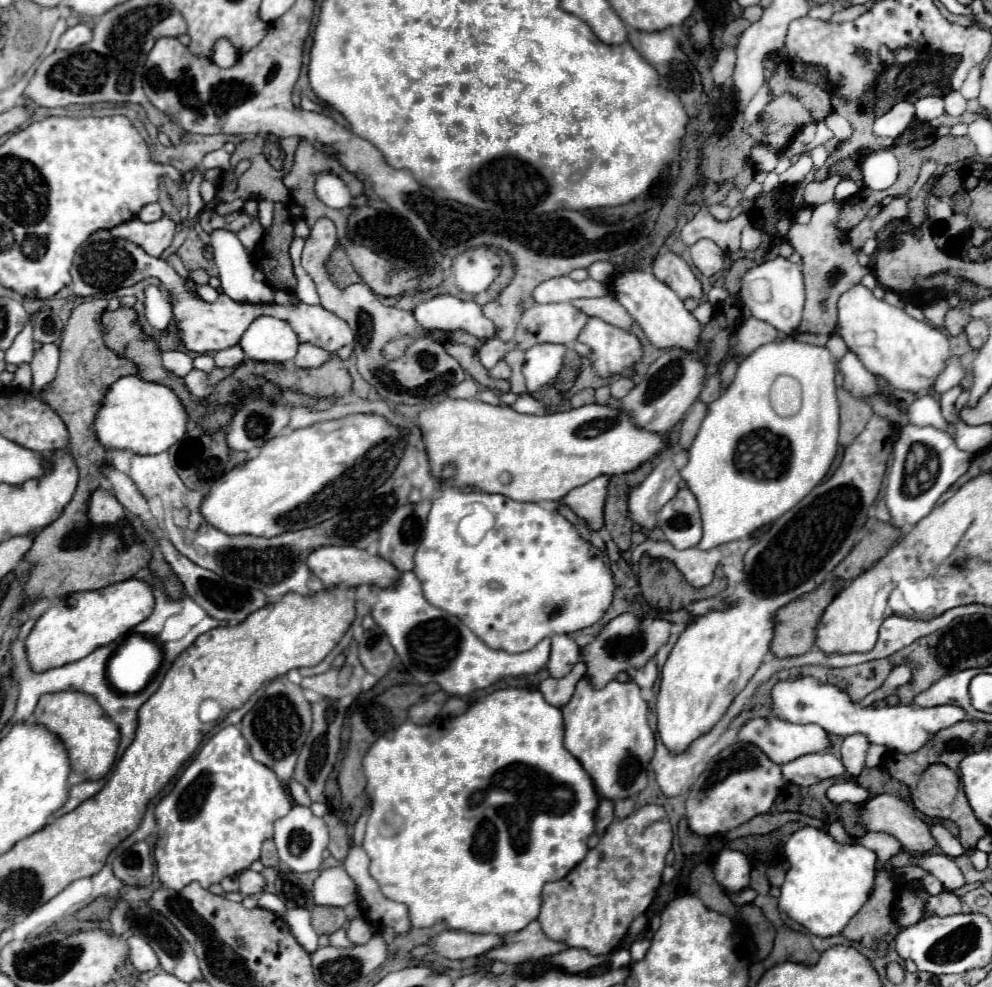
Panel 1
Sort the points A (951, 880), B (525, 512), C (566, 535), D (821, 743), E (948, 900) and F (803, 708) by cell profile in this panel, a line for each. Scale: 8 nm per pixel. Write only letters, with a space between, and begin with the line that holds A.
A
B C
D
E
F

